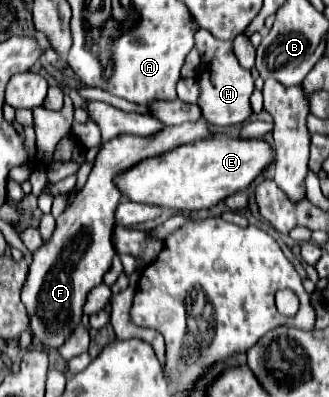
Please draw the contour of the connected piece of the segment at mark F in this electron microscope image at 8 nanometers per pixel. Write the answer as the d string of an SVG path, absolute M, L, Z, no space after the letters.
M198 119L198 123L164 127L164 131L148 137L118 135L102 147L84 189L76 195L74 203L58 217L56 231L52 233L50 241L32 255L28 279L22 287L22 303L26 305L30 315L34 341L42 343L46 349L58 349L80 323L88 291L102 283L104 273L112 265L112 257L116 255L116 251L110 237L114 227L114 211L122 199L120 191L112 183L112 177L146 157L162 155L170 149L212 135L214 133L210 131L210 123Z

